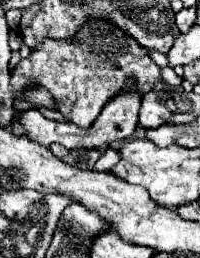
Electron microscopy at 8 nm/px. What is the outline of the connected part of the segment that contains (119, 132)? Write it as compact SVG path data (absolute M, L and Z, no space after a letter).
M131 76L127 80L127 88L123 88L119 94L115 94L107 104L105 108L101 110L101 114L97 116L97 120L91 124L91 128L79 128L71 122L57 122L57 120L47 120L39 110L25 110L21 114L21 124L25 128L25 134L43 144L43 146L49 146L53 142L73 150L73 148L103 148L103 146L109 146L111 142L117 142L117 140L125 140L133 134L133 130L137 128L137 114L139 114L139 108L141 108L141 94L137 90L137 84L135 84L135 76Z

